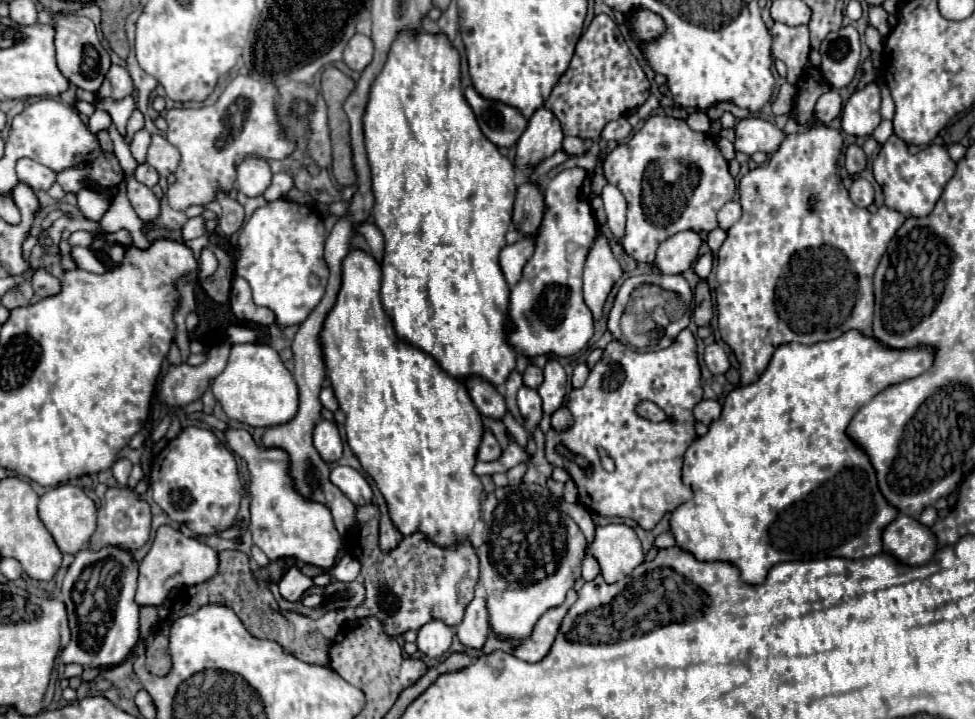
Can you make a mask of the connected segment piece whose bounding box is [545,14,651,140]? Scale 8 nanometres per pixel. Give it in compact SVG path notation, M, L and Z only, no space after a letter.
M599 14L579 38L569 70L559 78L545 108L549 108L561 122L565 136L579 136L585 140L599 140L605 124L639 108L649 98L649 80L641 70L637 58L631 54L619 26L607 14Z

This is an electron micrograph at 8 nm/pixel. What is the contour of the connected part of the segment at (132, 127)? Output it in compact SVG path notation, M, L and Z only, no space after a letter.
M135 110L133 114L131 114L131 118L129 118L129 124L127 124L127 142L131 140L131 136L137 132L137 130L141 130L143 128L143 114L139 112L139 110Z

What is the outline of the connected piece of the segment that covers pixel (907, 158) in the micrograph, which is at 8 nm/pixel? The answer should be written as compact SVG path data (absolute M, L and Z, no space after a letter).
M895 134L881 146L877 158L873 160L875 180L881 184L885 194L885 206L909 216L927 216L935 202L939 200L943 186L955 174L955 162L949 158L945 146L931 144L919 154L909 154L907 144Z

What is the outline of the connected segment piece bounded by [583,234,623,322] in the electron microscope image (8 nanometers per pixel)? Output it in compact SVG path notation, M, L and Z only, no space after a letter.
M603 234L595 240L591 246L587 264L585 264L585 274L583 274L583 294L585 294L585 304L589 306L593 320L601 320L603 316L603 304L613 288L613 284L621 278L621 266L613 258L613 252L609 248L609 242Z

